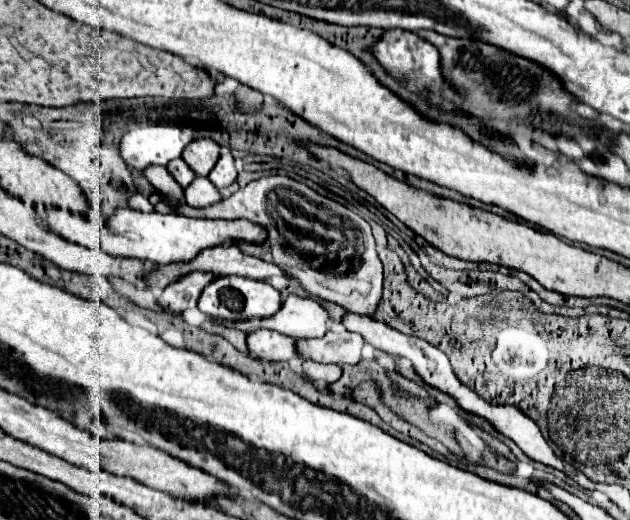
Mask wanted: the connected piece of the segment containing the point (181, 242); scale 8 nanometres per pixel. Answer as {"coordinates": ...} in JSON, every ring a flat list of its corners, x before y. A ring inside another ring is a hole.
{"coordinates":[[117,208,115,216,109,218,115,224,115,244,113,244,113,256,123,256,123,258,137,258,137,260,147,260,151,264,173,264,173,262,191,262,195,256,199,256,201,250,205,248,215,248,223,244,235,244,235,240,243,242,263,242,267,240,267,228,261,224,249,222,249,220,207,220,207,218,187,218,181,214,161,214,161,212,151,212,143,214,131,208]]}

